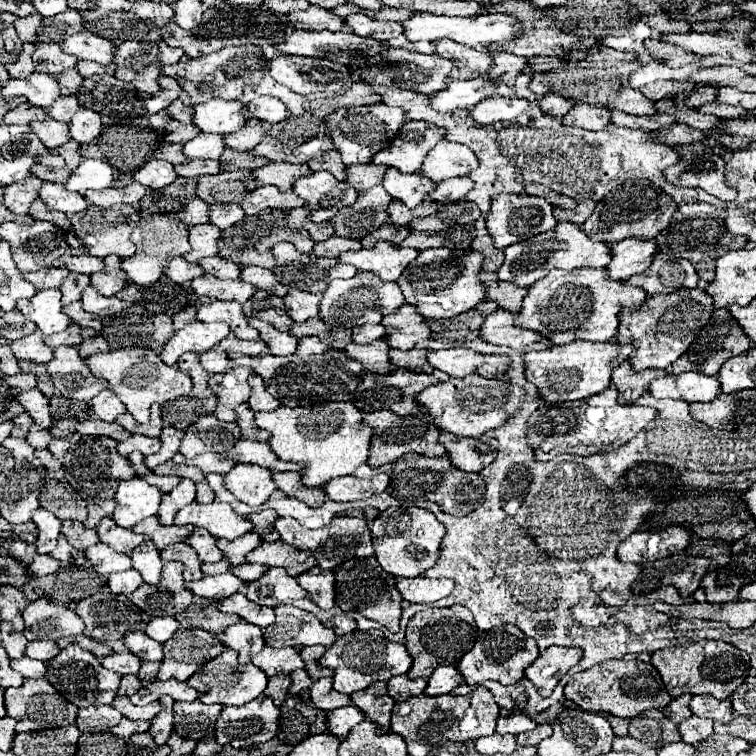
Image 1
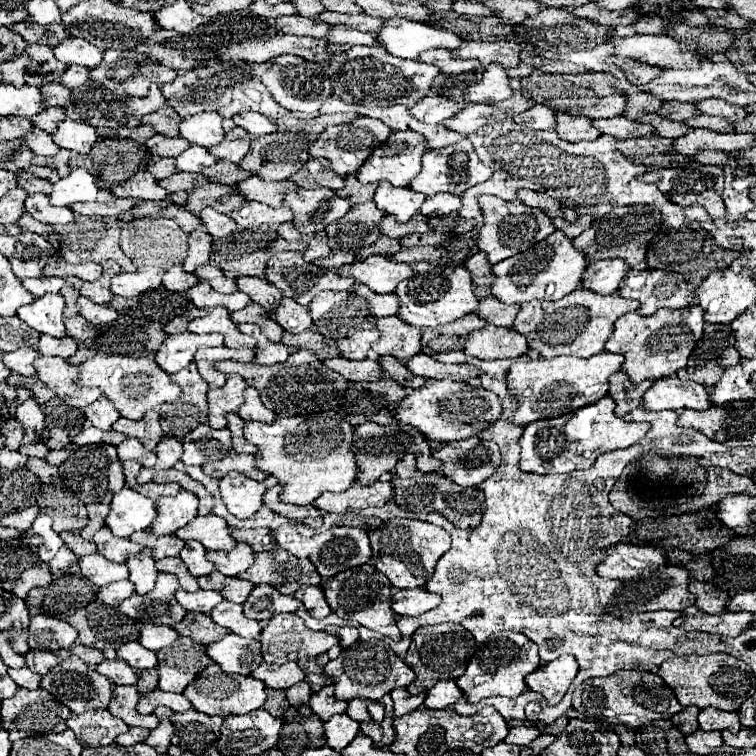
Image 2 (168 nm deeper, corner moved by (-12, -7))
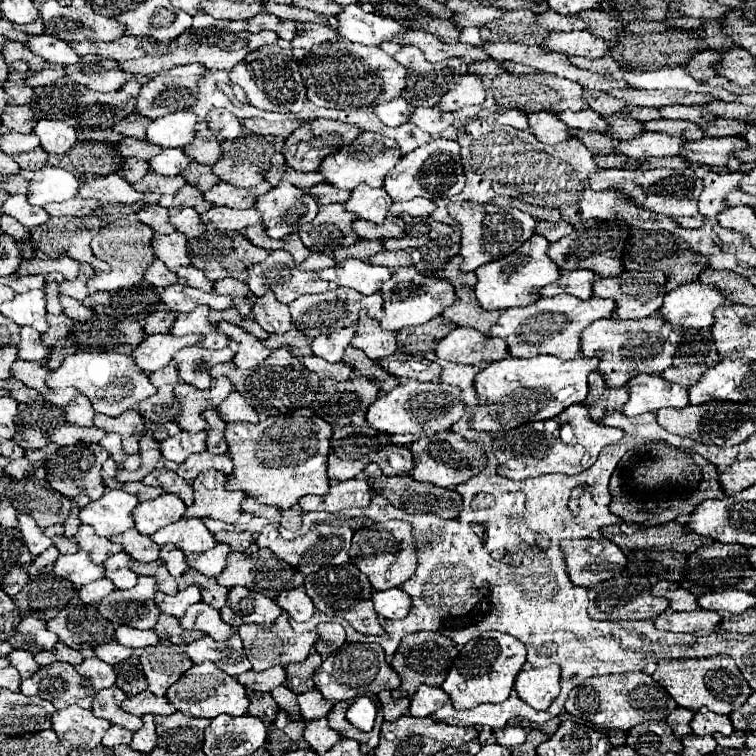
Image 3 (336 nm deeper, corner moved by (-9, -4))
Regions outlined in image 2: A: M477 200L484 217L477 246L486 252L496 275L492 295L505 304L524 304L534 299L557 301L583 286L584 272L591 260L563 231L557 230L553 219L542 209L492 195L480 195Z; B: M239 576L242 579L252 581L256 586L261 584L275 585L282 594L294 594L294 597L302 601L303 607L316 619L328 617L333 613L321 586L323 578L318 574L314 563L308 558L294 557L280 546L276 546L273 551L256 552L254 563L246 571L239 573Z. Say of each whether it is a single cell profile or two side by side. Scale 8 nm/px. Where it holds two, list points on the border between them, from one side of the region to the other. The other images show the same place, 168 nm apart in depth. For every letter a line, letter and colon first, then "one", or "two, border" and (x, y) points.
A: two, border (557, 230), (554, 230), (525, 250), (508, 256), (492, 265)
B: two, border (320, 585), (302, 584), (294, 593)

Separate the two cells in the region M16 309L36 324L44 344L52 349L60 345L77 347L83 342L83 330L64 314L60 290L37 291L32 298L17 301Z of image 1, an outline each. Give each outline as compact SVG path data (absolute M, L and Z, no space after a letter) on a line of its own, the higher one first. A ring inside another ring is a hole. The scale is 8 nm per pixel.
M40 290L32 298L20 299L16 309L36 324L43 337L62 332L71 321L64 314L60 290Z
M70 323L66 330L43 337L44 344L52 349L60 345L77 347L83 342L82 332L83 330L81 330L80 326Z

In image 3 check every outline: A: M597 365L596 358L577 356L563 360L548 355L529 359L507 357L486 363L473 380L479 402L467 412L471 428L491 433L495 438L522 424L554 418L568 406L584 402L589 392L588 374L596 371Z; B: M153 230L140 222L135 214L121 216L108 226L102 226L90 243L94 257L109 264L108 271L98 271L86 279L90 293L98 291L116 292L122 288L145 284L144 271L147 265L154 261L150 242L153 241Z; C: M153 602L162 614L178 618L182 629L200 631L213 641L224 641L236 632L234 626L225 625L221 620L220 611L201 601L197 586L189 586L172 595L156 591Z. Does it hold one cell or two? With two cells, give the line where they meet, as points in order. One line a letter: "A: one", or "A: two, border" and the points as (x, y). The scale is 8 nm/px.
A: one
B: one
C: two, border (200, 601), (194, 602), (178, 619)

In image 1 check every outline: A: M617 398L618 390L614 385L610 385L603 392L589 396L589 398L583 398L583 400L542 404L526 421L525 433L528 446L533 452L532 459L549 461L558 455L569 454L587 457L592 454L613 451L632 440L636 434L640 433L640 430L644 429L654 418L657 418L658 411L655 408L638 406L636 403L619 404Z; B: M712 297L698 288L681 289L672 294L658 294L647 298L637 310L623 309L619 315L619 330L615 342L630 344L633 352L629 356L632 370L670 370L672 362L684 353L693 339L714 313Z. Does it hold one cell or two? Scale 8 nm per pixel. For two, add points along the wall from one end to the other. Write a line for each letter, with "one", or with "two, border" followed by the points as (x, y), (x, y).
A: one
B: one

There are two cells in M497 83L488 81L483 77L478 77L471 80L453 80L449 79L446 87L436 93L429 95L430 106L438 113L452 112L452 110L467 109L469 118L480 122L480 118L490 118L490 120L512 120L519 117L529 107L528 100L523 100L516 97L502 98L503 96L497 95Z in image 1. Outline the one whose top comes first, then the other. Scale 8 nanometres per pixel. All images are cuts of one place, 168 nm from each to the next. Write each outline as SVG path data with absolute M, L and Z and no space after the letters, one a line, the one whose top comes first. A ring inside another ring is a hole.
M483 77L471 80L449 79L446 87L429 95L430 106L438 113L472 108L477 102L497 95L497 83Z
M494 95L477 102L474 107L469 108L467 114L469 118L480 122L480 118L490 118L490 120L512 120L519 117L529 107L528 100L516 97L502 98Z

